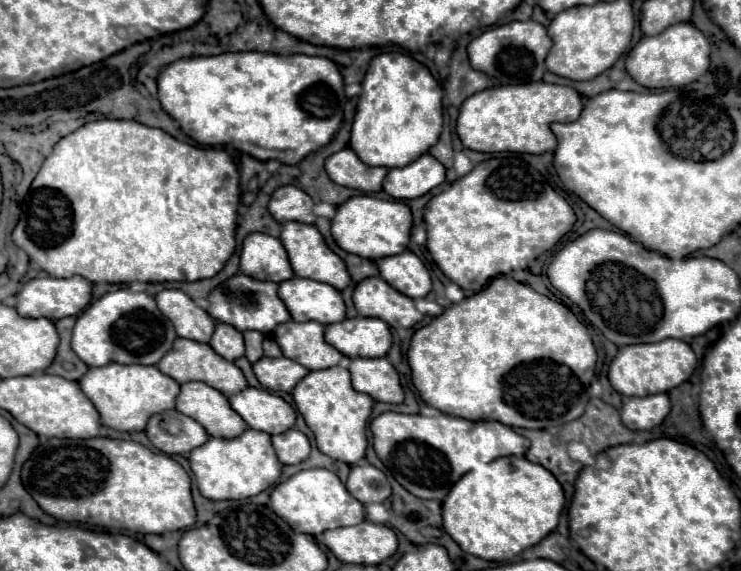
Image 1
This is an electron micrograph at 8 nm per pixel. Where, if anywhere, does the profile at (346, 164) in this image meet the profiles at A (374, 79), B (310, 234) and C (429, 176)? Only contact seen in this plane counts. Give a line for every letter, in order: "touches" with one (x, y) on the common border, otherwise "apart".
A: touches (364, 161)
B: apart
C: touches (383, 180)

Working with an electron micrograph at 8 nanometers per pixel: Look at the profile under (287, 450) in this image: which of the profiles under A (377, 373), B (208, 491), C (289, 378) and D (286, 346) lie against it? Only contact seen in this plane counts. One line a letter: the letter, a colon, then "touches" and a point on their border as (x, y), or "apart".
A: apart
B: touches (275, 452)
C: apart
D: apart

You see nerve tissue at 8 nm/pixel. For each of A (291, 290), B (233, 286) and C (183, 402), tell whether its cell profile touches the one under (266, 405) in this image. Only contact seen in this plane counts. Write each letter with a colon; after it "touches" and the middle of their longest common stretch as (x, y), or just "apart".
A: apart
B: apart
C: touches (237, 413)

